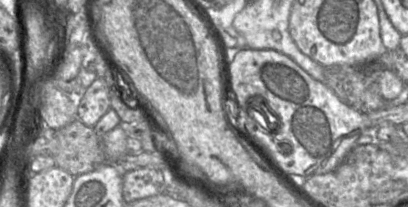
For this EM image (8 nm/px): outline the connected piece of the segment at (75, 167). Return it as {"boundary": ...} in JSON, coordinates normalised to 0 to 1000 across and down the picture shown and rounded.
{"boundary":[[[184,575],[169,604],[135,628],[142,681],[140,739],[130,754],[137,802],[186,855],[218,836],[260,783],[248,662],[228,614]]]}

